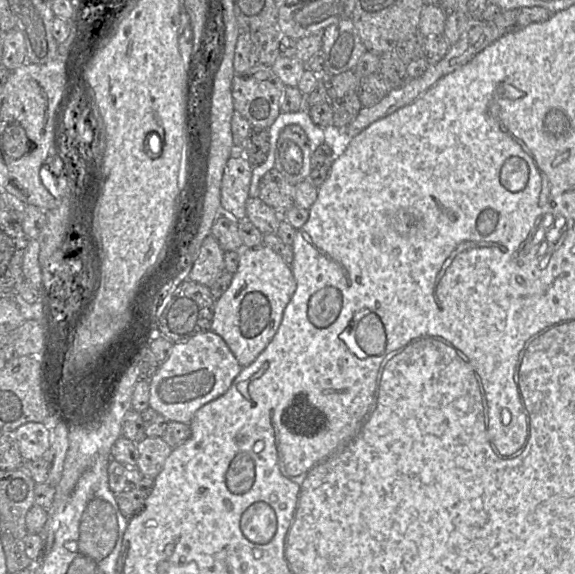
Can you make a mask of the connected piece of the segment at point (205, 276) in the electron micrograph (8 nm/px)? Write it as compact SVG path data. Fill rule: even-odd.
M208 235L200 247L188 278L207 287L211 286L225 270L224 253L215 237Z

